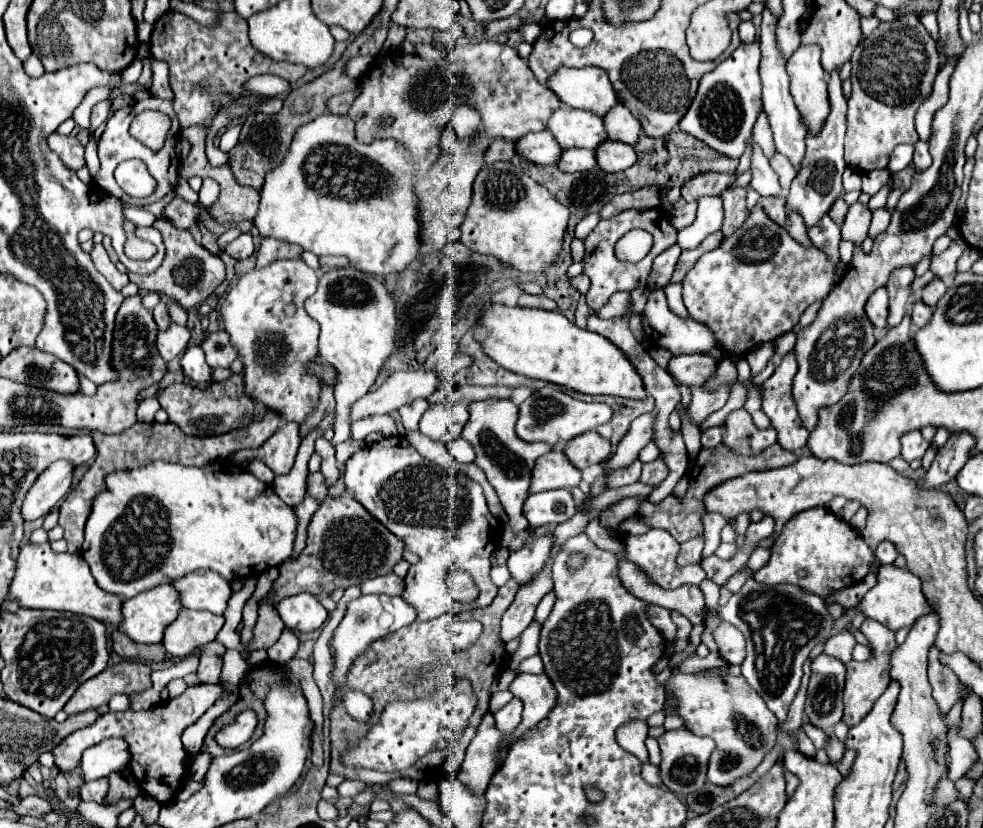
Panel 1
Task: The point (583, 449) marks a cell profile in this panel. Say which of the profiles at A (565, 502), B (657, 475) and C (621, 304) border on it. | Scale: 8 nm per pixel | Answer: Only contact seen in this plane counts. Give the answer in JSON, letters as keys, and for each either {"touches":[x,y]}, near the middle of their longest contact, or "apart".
{"A":"apart","B":"apart","C":"apart"}

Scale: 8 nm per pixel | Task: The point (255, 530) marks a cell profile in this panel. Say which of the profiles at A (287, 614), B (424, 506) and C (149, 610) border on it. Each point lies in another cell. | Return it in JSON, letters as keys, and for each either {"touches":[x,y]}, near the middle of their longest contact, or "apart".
{"A":"apart","B":"apart","C":{"touches":[151,589]}}

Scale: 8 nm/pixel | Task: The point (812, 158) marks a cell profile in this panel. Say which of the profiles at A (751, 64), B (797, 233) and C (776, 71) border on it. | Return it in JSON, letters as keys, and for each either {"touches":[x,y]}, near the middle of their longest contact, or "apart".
{"A":"apart","B":{"touches":[800,215]},"C":{"touches":[804,153]}}

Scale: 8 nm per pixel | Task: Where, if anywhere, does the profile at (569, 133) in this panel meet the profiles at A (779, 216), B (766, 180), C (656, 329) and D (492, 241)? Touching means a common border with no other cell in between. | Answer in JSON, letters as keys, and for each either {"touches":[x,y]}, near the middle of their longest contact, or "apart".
{"A":"apart","B":"apart","C":"apart","D":"apart"}

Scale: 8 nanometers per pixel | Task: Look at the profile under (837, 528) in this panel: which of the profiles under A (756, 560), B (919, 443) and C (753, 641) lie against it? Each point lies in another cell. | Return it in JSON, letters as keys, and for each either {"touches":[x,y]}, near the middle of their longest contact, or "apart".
{"A":{"touches":[766,563]},"B":"apart","C":{"touches":[788,583]}}

